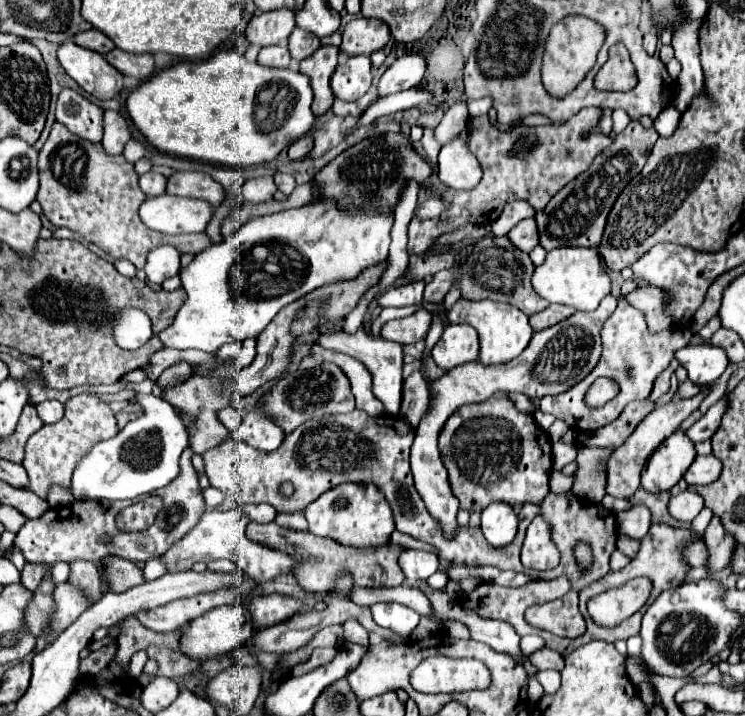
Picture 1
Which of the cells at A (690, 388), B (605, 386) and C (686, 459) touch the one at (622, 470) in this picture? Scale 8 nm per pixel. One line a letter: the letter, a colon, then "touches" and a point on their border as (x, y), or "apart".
A: touches (689, 396)
B: apart
C: touches (653, 452)

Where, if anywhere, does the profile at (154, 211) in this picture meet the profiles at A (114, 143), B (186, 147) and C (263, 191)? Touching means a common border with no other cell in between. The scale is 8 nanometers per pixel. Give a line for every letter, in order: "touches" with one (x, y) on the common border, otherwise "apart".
A: apart
B: apart
C: apart

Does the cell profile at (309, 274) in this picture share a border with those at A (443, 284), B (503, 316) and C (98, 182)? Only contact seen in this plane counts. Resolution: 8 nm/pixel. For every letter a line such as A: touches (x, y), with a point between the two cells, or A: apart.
A: apart
B: apart
C: touches (203, 250)

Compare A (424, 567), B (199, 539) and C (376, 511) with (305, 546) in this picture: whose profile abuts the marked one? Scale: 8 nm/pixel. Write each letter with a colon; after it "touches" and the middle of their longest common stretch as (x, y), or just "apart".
A: touches (399, 566)
B: touches (270, 547)
C: touches (345, 544)

